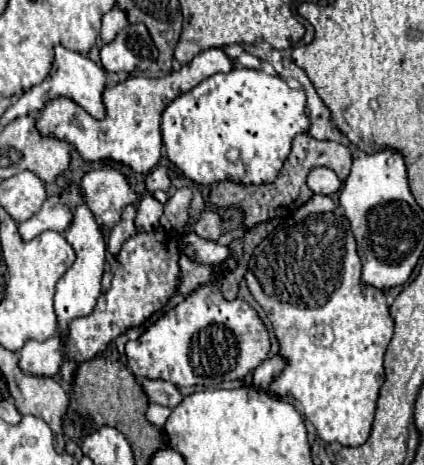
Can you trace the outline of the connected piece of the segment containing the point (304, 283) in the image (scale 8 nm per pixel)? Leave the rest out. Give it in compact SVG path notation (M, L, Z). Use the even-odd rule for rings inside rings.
M336 207L336 211L308 215L302 221L282 221L254 249L246 275L250 293L262 305L274 325L280 353L288 357L288 367L272 383L270 393L294 405L304 417L308 417L314 423L320 439L326 443L340 443L350 447L358 447L370 437L378 393L386 379L382 361L394 333L394 319L390 315L384 291L370 285L364 289L360 273L362 261L356 251L356 239L350 229L350 221L344 217L342 207ZM318 323L328 323L332 327L334 341L330 347L318 347L310 339L310 329Z

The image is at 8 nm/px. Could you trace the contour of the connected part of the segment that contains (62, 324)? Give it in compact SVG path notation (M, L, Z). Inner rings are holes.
M80 205L74 209L74 221L70 225L70 229L64 233L66 241L74 247L78 261L76 267L70 267L64 277L60 277L58 285L56 285L56 295L54 295L54 311L56 311L56 319L58 319L58 335L64 339L68 337L68 329L70 329L70 321L76 317L86 317L92 313L98 297L100 297L100 279L104 273L104 253L106 253L106 245L100 233L100 227L96 225L96 219L92 217L92 211L86 205Z

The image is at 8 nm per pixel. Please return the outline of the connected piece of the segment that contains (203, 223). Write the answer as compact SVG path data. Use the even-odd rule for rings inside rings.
M204 210L193 229L200 237L216 241L220 237L220 217L218 217L215 210Z

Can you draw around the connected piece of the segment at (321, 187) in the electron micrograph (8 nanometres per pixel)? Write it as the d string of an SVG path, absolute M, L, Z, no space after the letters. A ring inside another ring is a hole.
M316 167L308 175L308 187L320 195L334 195L340 191L342 181L338 179L338 175L332 169Z

